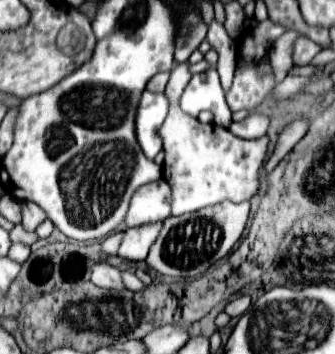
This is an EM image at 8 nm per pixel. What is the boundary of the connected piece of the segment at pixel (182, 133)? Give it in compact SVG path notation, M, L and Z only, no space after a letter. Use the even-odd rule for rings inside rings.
M189 61L179 63L169 77L165 95L169 99L169 113L161 127L165 163L163 177L169 181L173 189L173 215L185 215L199 211L209 205L217 205L221 201L249 201L259 189L259 171L267 157L269 137L261 139L241 139L235 137L229 129L219 127L215 123L201 123L195 117L185 115L179 109L177 99L181 97L185 85L191 79Z

